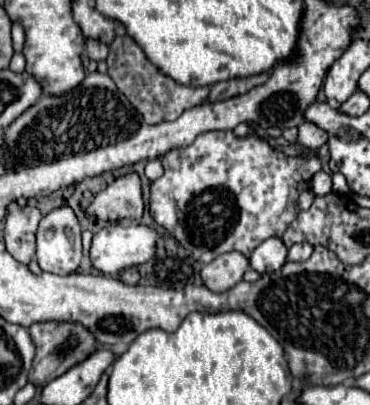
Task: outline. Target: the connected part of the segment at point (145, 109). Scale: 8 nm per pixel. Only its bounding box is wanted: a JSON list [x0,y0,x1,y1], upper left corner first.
[106,36,210,124]

